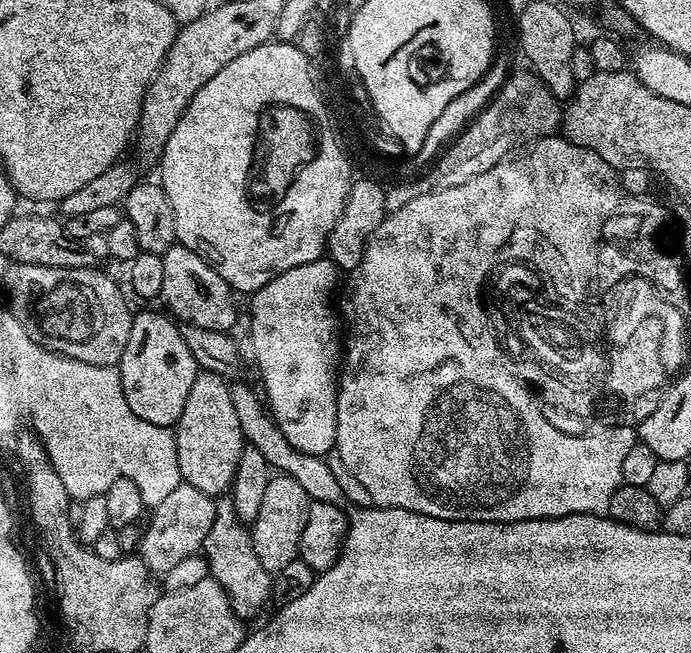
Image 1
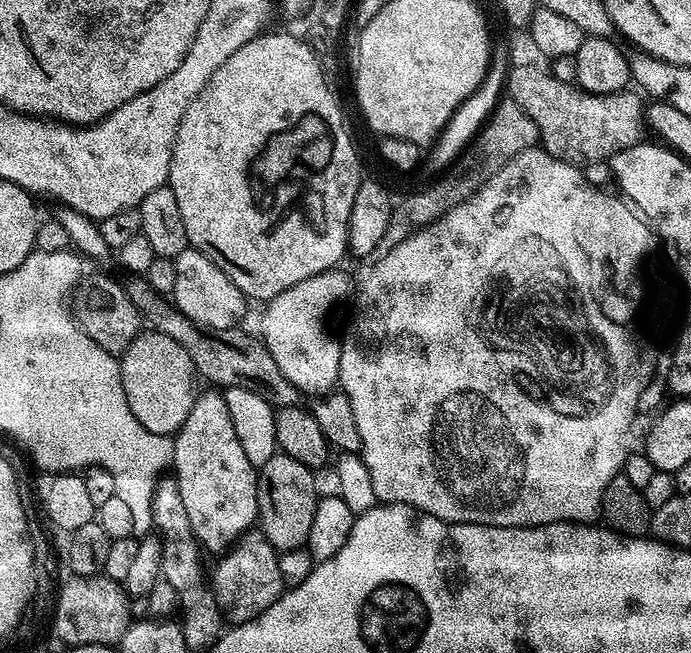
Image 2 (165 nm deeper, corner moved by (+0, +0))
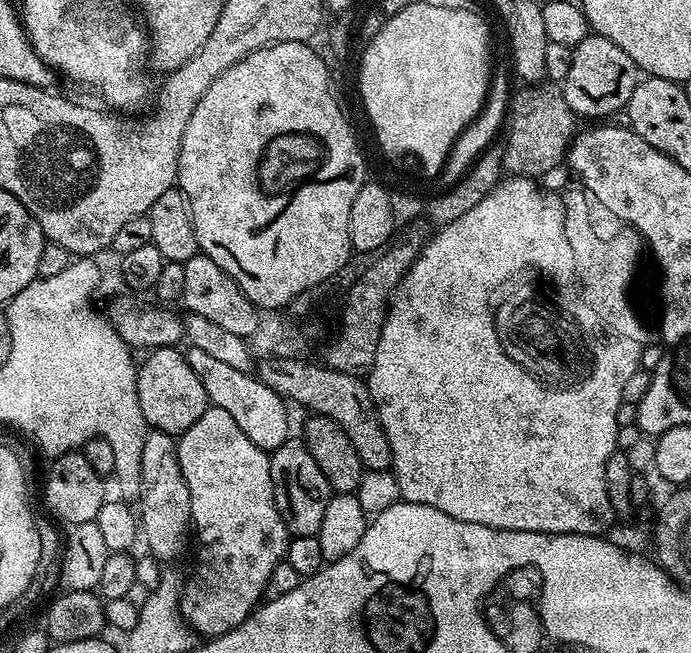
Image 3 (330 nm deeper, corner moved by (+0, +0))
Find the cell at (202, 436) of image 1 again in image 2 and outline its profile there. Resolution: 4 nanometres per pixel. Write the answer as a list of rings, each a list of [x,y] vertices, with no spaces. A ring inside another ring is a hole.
[[[216,390],[201,391],[190,410],[186,422],[182,422],[179,432],[175,433],[172,445],[172,468],[174,481],[181,492],[183,505],[186,506],[193,534],[205,549],[223,553],[258,520],[258,498],[256,497],[256,477],[258,469],[251,464],[234,434],[234,422],[230,422],[230,410],[226,410],[223,395]]]

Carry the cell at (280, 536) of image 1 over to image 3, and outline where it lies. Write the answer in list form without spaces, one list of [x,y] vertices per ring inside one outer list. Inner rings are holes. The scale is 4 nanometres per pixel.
[[[290,438],[271,452],[270,478],[276,505],[289,533],[292,536],[316,535],[322,526],[322,518],[326,515],[326,506],[334,493],[330,482],[326,482],[326,474],[318,470],[318,462],[314,462],[314,454],[310,454],[303,439]]]

